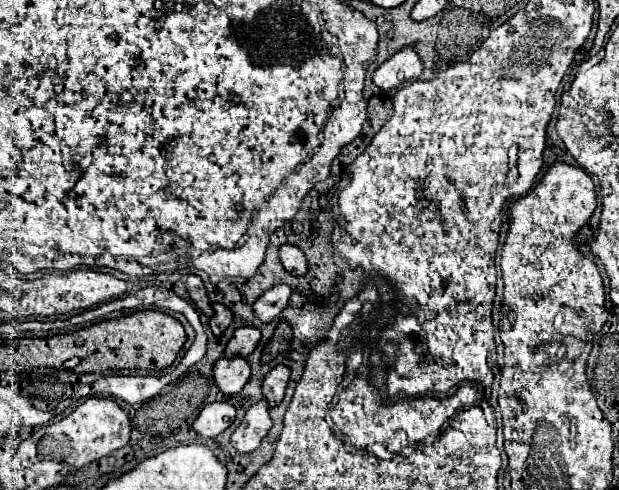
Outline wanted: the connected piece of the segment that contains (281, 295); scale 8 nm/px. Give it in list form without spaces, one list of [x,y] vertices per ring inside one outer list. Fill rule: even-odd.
[[[275,285],[269,291],[265,291],[255,303],[253,303],[253,313],[257,319],[263,323],[271,323],[285,307],[291,295],[289,285]]]

